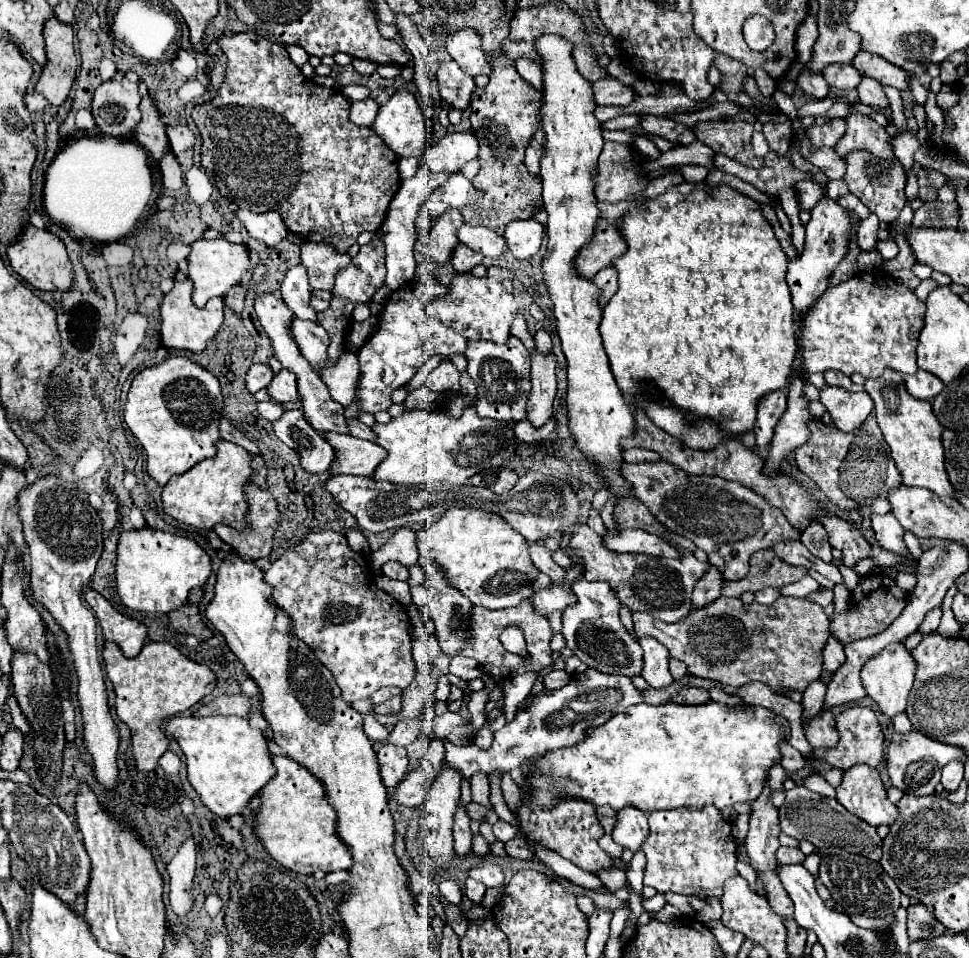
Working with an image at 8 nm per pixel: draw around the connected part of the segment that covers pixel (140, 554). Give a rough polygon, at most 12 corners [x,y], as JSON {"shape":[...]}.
{"shape":[[152,527],[120,535],[128,609],[170,613],[206,585],[194,539]]}

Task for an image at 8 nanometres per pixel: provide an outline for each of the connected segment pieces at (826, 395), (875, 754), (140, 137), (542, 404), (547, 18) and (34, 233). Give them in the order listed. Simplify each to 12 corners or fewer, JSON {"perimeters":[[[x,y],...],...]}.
{"perimeters":[[[824,387],[820,401],[842,431],[858,429],[874,409],[866,391]],[[846,707],[836,717],[834,747],[812,749],[812,759],[788,779],[802,785],[816,761],[848,771],[884,763],[884,731],[876,711]],[[142,97],[136,141],[156,159],[168,151],[166,125]],[[532,349],[532,393],[526,419],[542,427],[552,417],[556,357]],[[566,1],[518,9],[502,55],[542,63],[538,37],[574,43],[578,73],[606,79],[584,17]],[[28,225],[8,261],[34,289],[70,291],[66,245]]]}

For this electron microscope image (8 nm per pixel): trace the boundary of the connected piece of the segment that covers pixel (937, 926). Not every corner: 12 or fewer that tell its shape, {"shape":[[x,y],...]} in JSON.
{"shape":[[922,905],[908,907],[908,937],[932,939],[946,927]]}

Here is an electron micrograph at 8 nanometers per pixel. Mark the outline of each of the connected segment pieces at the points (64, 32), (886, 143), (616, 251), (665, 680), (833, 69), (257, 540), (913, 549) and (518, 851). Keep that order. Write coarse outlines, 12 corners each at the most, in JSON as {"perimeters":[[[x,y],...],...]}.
{"perimeters":[[[44,25],[48,63],[34,89],[60,107],[78,67],[74,31]],[[852,113],[834,151],[870,151],[894,161],[892,137],[874,119]],[[604,217],[578,253],[576,271],[594,277],[626,251],[618,223]],[[642,637],[642,677],[650,687],[670,685],[668,649]],[[850,63],[824,67],[830,87],[852,91],[860,73]],[[250,483],[250,529],[212,531],[242,557],[270,555],[282,521],[270,491]],[[905,531],[904,542],[915,558],[922,555],[919,540]],[[516,835],[506,843],[506,853],[514,859],[532,859],[524,837]]]}

